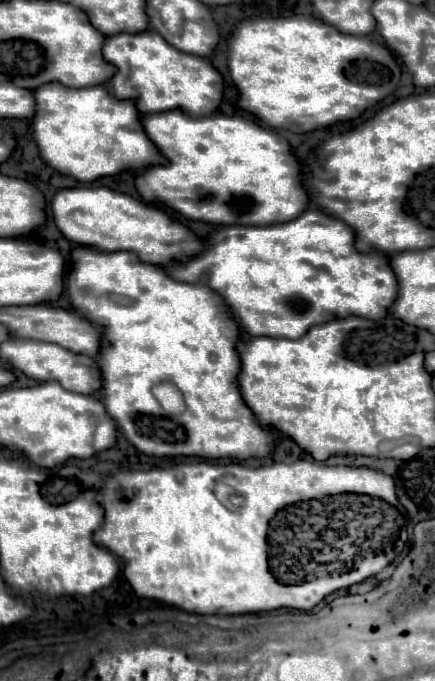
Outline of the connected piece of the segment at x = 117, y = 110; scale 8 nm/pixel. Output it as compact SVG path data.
M49 82L33 90L35 96L35 118L33 138L41 152L41 158L51 164L57 172L73 176L79 182L93 182L101 176L115 176L121 170L143 170L157 162L165 162L153 142L141 128L139 112L133 100L115 100L105 86L89 86L85 90L69 90L59 82Z

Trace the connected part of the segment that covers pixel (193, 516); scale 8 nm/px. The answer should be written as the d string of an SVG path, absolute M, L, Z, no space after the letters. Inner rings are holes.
M297 460L291 464L277 462L259 468L249 468L243 464L219 466L201 462L179 464L173 468L155 468L147 472L121 470L105 478L95 498L97 504L105 510L105 520L103 526L93 534L93 542L125 560L125 576L139 598L159 600L191 614L251 614L277 608L311 610L331 592L345 588L345 582L341 582L341 578L321 578L321 582L305 582L305 586L277 586L277 582L269 578L269 570L265 570L265 522L269 522L269 514L273 514L277 506L313 498L319 500L323 496L343 492L365 494L365 554L369 554L369 570L365 570L367 578L383 570L385 564L393 562L393 558L403 550L407 542L405 538L401 538L405 516L395 508L399 506L395 496L395 482L391 476L385 476L371 468L323 466L319 462ZM217 484L227 484L235 490L235 494L231 494L229 498L235 510L229 510L215 496Z

